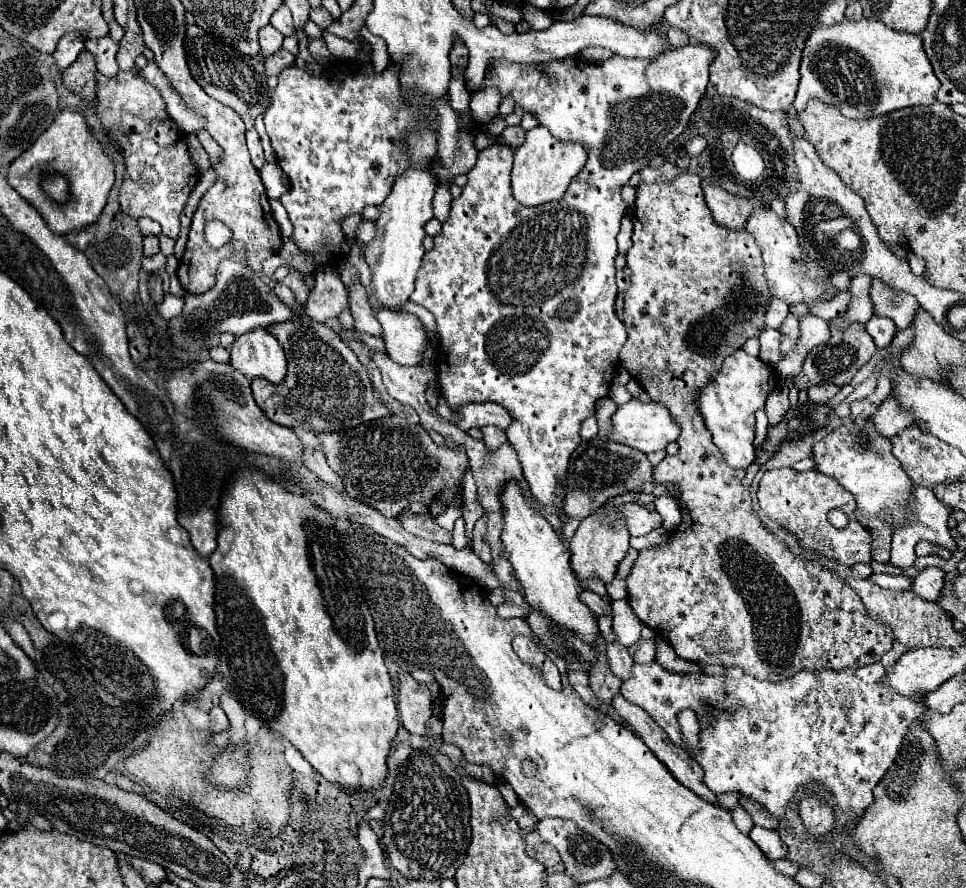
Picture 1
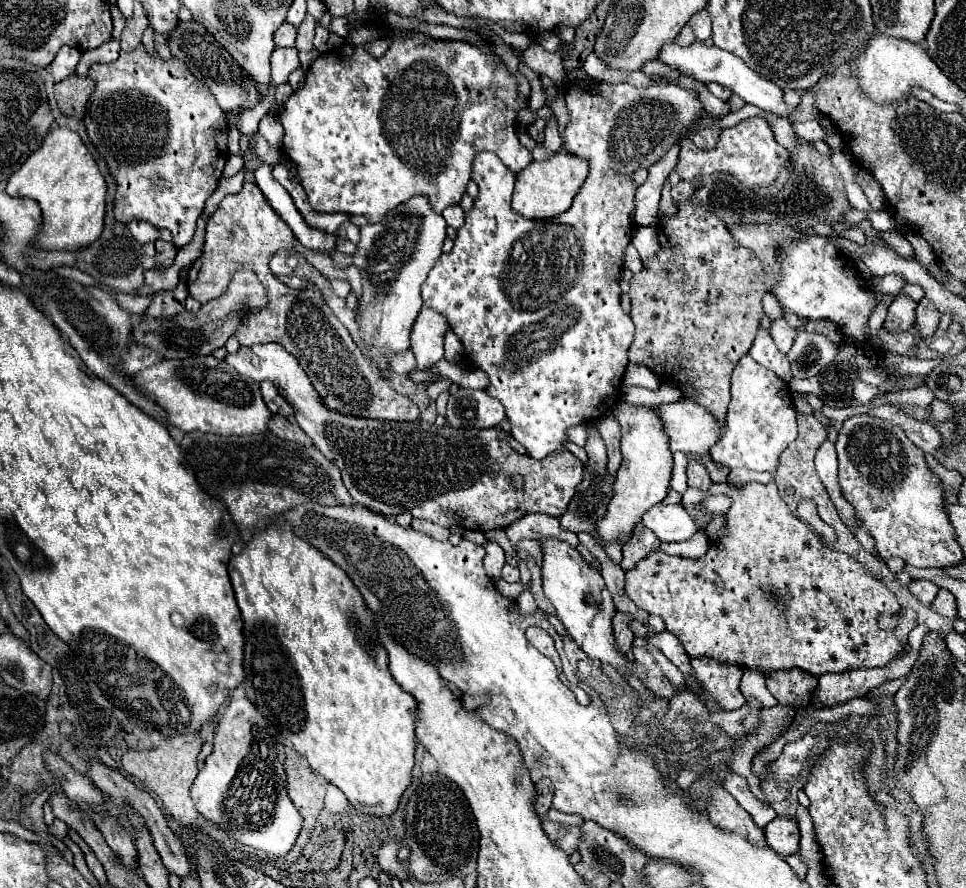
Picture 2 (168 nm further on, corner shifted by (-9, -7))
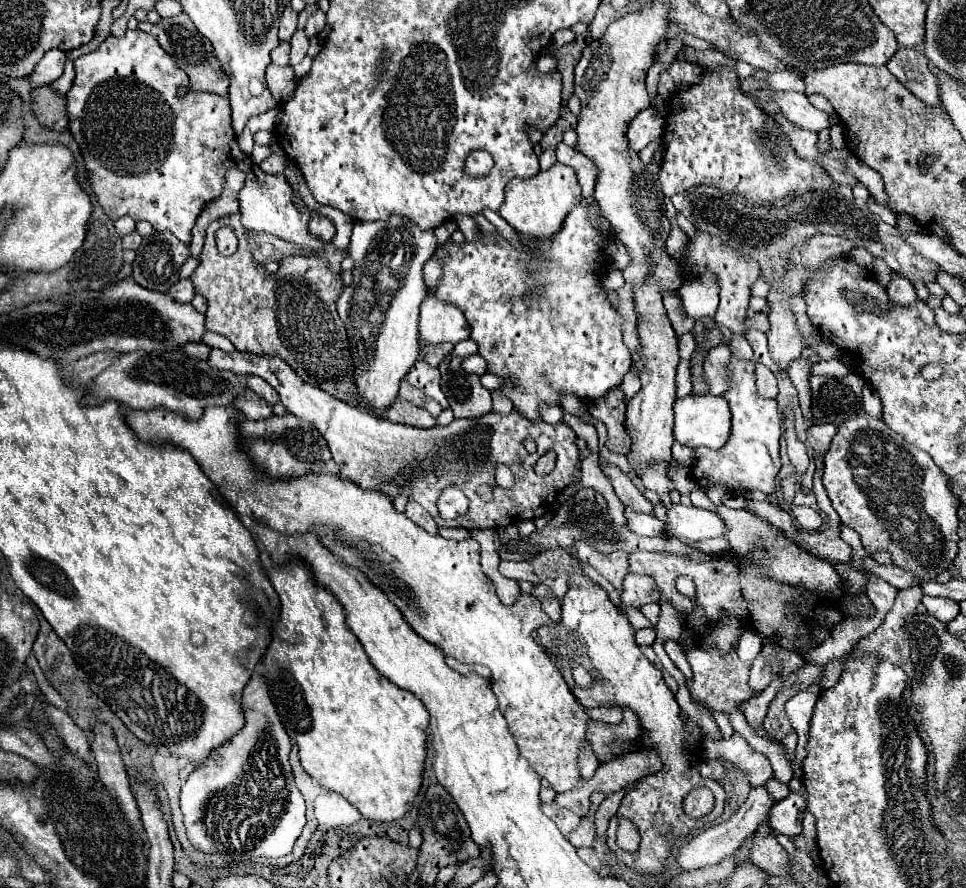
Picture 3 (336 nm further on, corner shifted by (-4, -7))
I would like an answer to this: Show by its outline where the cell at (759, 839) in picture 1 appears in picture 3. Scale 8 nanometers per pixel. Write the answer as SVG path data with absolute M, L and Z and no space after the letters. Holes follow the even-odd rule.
M791 792L787 798L773 804L769 812L769 826L775 834L785 834L789 838L795 838L801 834L805 816L805 798L797 792Z

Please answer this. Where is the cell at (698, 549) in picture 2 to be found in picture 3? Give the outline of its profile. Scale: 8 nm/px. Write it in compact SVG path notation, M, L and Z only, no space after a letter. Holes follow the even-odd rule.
M713 538L713 540L703 540L703 542L693 542L693 544L689 544L689 546L691 546L693 550L697 550L697 552L711 554L711 556L717 556L717 554L729 550L727 540L723 540L723 538Z

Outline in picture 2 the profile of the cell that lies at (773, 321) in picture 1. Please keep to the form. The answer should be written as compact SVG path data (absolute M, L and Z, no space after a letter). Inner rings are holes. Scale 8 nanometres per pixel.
M770 292L764 294L764 298L762 298L762 306L764 306L764 312L770 316L770 320L776 320L776 318L782 316L782 308L778 306L778 300L776 300Z

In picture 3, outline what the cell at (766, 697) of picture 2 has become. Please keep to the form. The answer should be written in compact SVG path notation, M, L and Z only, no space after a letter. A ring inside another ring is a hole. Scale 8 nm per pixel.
M745 630L741 634L739 646L737 646L737 656L741 656L741 660L745 660L751 666L753 660L757 658L757 654L761 652L761 648L763 648L761 638L753 630Z

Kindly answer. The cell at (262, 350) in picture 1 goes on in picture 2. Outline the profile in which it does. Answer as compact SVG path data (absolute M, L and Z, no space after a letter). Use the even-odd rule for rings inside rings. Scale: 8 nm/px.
M262 344L262 346L250 346L250 348L242 346L236 354L226 354L224 362L236 368L236 372L240 372L242 376L252 378L256 382L270 380L278 388L278 392L286 398L286 402L294 408L298 426L312 438L312 442L328 460L334 460L334 464L338 464L344 486L348 488L354 502L366 508L372 508L374 512L382 512L384 516L398 516L402 512L410 512L414 518L424 518L444 528L450 528L452 524L456 524L466 530L490 532L490 530L506 528L530 512L540 512L540 514L560 518L566 512L568 502L576 492L576 486L582 482L584 464L570 450L564 448L562 452L554 452L552 456L548 454L542 460L534 460L526 454L514 452L508 444L508 438L512 434L504 432L498 426L462 430L462 428L452 428L450 424L444 424L442 428L438 428L436 424L428 424L428 422L386 422L386 420L346 416L336 410L330 410L318 396L306 372L300 368L298 360L292 354L288 354L280 344ZM496 462L500 470L492 474L490 468ZM512 472L518 472L524 476L526 486L522 490L514 490L508 484L506 474L510 476Z

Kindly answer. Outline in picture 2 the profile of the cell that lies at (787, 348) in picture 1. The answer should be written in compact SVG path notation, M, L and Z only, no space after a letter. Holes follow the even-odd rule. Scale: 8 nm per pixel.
M784 318L772 320L772 324L770 324L770 334L772 334L778 350L780 350L782 354L788 354L788 350L792 348L792 342L794 342L794 338L796 338L796 334L794 334L794 330L786 324Z

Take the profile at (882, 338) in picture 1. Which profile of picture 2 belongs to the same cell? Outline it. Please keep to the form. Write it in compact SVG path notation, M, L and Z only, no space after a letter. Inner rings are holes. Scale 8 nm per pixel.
M898 294L892 302L892 306L888 308L884 328L892 330L892 332L894 330L902 332L902 330L910 328L916 322L916 306L918 306L918 302L914 302L912 298L908 298L904 294Z

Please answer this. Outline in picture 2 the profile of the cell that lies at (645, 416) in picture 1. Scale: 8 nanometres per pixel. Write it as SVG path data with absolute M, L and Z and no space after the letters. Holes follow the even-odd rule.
M680 398L678 402L672 402L672 404L662 404L662 406L656 406L654 408L656 414L664 420L664 430L670 438L670 450L672 452L684 452L684 454L700 454L700 456L706 456L710 446L714 446L720 438L722 438L722 432L724 432L724 424L716 420L716 416L696 404L694 400L690 398Z

